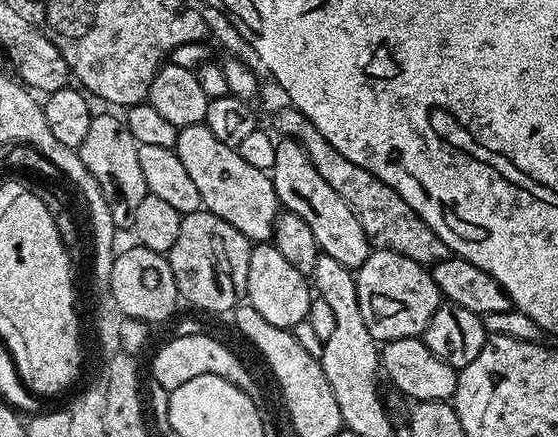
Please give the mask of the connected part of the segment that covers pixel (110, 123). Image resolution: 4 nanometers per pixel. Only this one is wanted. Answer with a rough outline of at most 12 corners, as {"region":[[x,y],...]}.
{"region":[[98,112],[79,150],[121,231],[147,192],[137,140]]}

